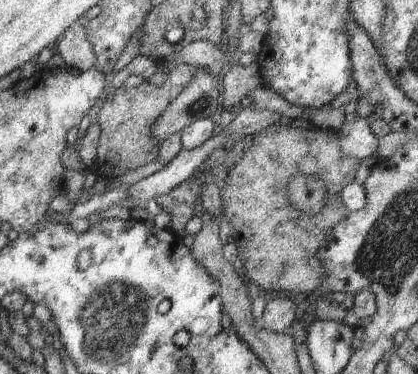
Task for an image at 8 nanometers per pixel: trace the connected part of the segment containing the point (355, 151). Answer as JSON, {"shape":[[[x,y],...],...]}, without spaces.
{"shape":[[[350,117],[339,129],[341,149],[358,160],[376,156],[378,141],[371,132],[366,118]]]}

